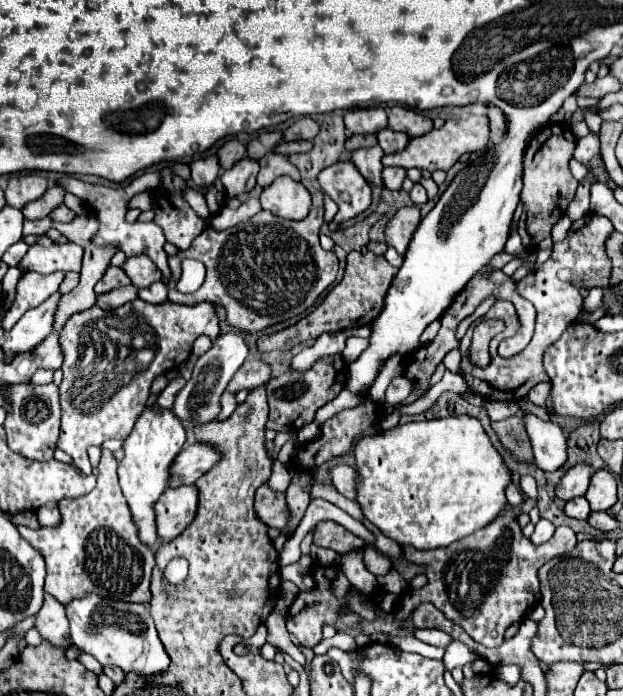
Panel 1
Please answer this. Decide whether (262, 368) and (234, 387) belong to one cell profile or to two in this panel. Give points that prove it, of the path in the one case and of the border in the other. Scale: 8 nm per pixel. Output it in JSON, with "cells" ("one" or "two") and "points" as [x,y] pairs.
{"cells":"one","points":[[243,383]]}

